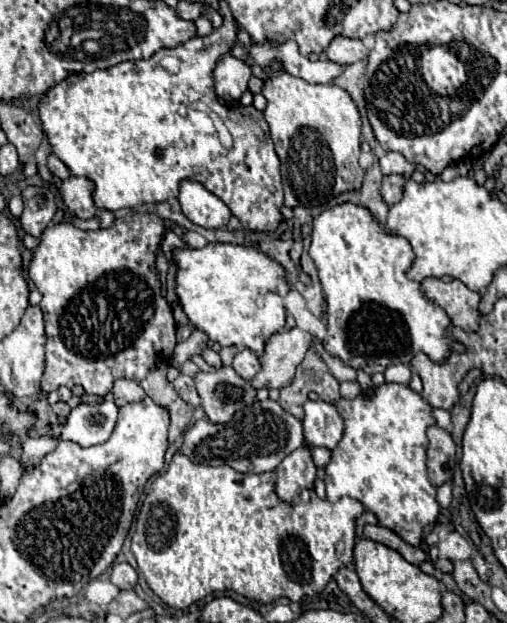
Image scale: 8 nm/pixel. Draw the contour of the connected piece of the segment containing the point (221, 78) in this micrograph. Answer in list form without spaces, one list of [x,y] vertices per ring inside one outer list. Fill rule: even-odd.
[[[225,55],[219,59],[215,71],[215,91],[225,103],[237,103],[241,95],[247,91],[247,83],[253,77],[251,67],[235,59],[233,55]]]

